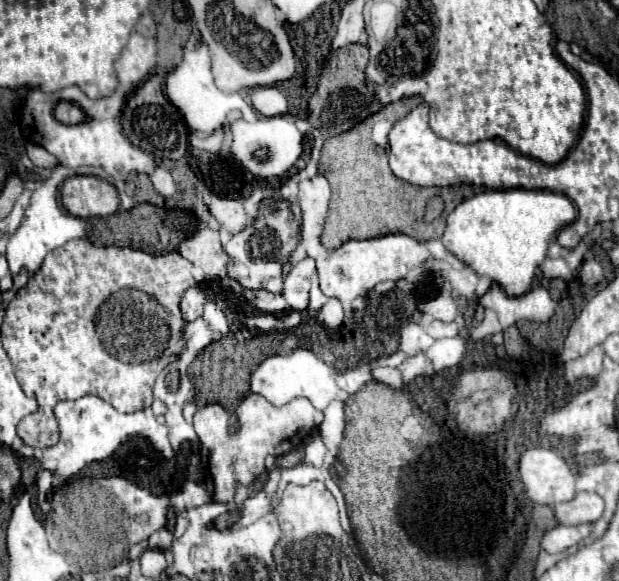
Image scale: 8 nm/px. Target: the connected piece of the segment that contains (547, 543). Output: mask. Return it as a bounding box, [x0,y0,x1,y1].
[540,525,592,553]

